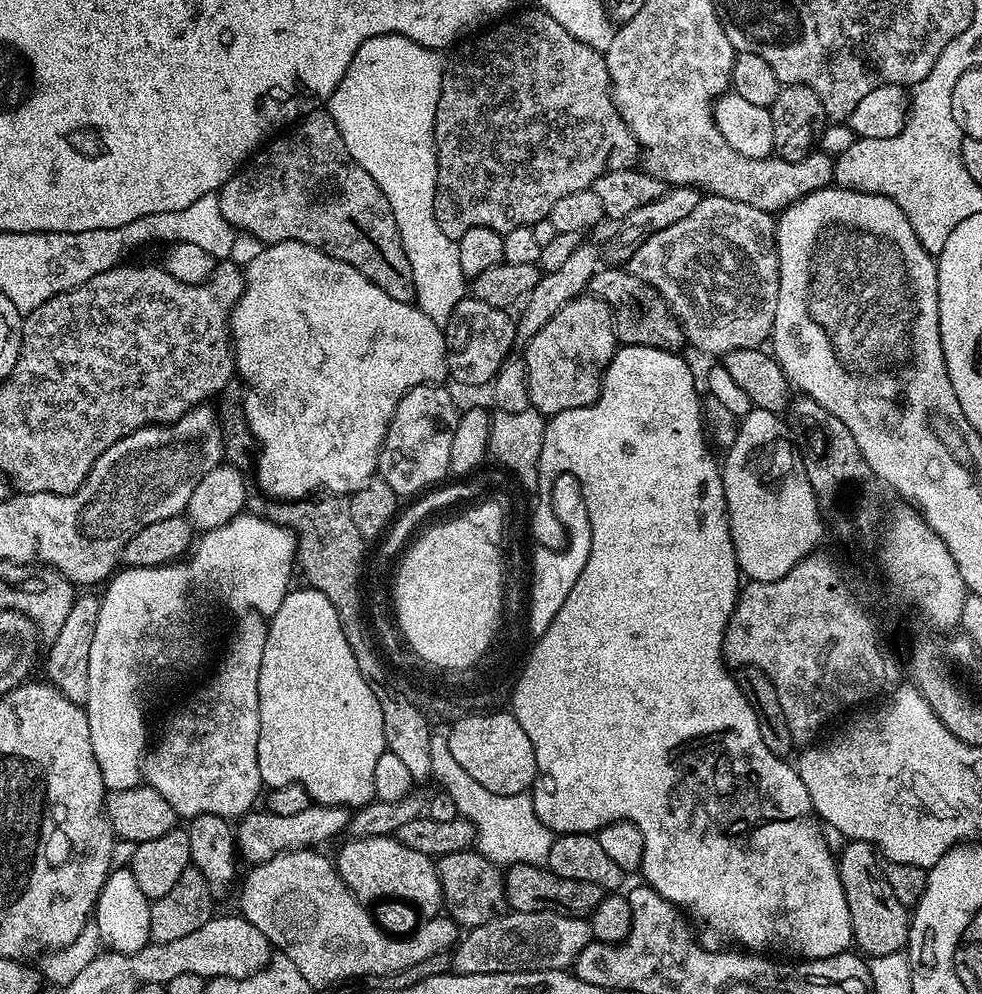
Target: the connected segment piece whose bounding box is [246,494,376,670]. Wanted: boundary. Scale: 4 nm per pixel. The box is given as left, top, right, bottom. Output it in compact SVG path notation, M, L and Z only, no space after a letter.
M252 494L249 495L246 508L251 515L261 516L263 520L289 528L296 535L299 571L306 574L311 587L317 588L319 592L326 594L326 598L330 598L330 602L334 602L334 610L338 610L346 642L350 642L350 650L354 650L354 658L358 658L358 670L362 670L366 662L376 660L373 660L372 653L365 645L360 620L357 620L356 571L360 560L360 538L352 519L348 517L350 499L338 494L316 499L277 500L263 494Z

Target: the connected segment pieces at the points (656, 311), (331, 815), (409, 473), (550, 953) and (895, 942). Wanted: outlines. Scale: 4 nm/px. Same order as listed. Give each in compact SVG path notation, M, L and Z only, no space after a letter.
M631 282L632 284L597 284L593 283L590 288L591 295L597 296L602 302L608 304L612 312L612 325L616 335L617 345L633 344L634 346L654 346L658 350L679 353L680 347L685 347L684 331L677 322L676 315L668 309L668 303L661 298L648 284Z
M315 802L309 803L308 808L302 810L302 814L274 814L267 810L245 812L239 817L234 828L236 851L243 859L245 856L249 860L249 865L265 864L270 858L283 852L297 852L303 848L312 850L317 846L324 846L320 844L326 843L340 831L343 833L347 829L349 819L349 809Z
M440 384L414 386L414 390L407 392L402 402L398 402L380 448L378 465L378 474L390 482L390 490L394 490L397 497L415 497L439 485L443 476L449 475L450 445L454 443L454 430L458 430L460 414L455 398Z
M505 911L504 915L494 918L477 928L469 928L461 935L457 945L452 949L451 971L455 974L498 974L499 972L562 972L571 969L575 965L578 954L587 944L593 943L592 926L587 919L579 920L573 916L563 916L562 914L550 914L549 912L514 912Z
M848 840L838 852L840 881L846 894L846 906L850 906L852 938L855 947L868 958L904 952L910 944L909 909L894 898L894 890L890 890L888 881L881 875L882 863L879 859L877 849L864 840Z

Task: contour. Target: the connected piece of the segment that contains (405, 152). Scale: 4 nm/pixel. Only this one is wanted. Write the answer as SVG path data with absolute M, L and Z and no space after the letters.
M405 36L370 38L358 46L358 54L354 54L342 82L338 82L334 94L326 102L326 110L334 118L338 134L342 134L342 142L346 142L350 158L354 158L354 162L358 162L358 166L362 166L362 170L374 178L382 194L386 194L390 210L394 210L394 222L414 274L416 307L424 311L435 324L443 326L448 323L450 314L454 314L454 306L458 306L458 302L466 295L466 277L458 263L457 241L442 234L434 218L434 194L438 178L434 122L445 65L440 56L437 49L422 46Z

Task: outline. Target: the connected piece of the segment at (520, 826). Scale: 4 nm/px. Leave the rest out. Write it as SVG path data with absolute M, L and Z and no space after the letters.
M433 731L430 738L430 766L432 776L437 785L454 798L457 813L463 819L470 821L476 831L475 851L480 852L497 866L514 864L547 865L550 846L554 833L534 814L534 802L528 792L518 794L494 794L494 790L486 790L477 780L470 778L462 766L454 759L448 749L448 737L443 731Z

